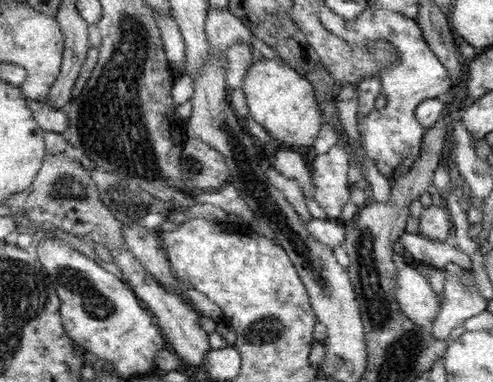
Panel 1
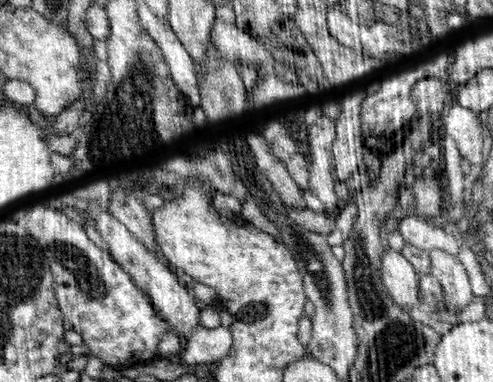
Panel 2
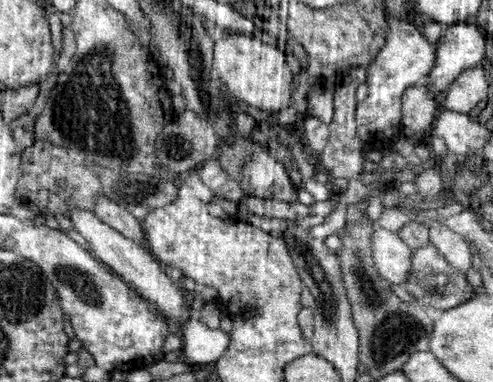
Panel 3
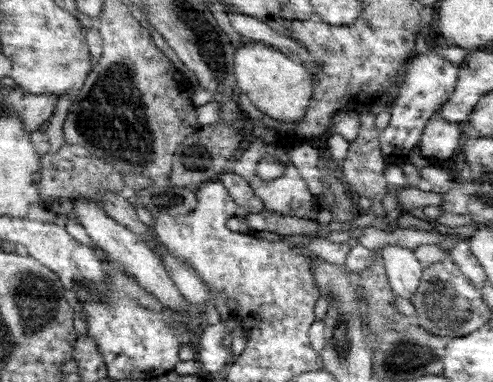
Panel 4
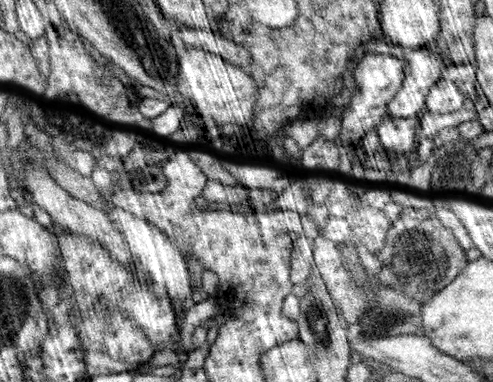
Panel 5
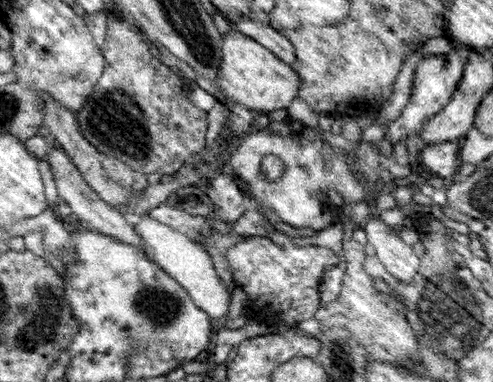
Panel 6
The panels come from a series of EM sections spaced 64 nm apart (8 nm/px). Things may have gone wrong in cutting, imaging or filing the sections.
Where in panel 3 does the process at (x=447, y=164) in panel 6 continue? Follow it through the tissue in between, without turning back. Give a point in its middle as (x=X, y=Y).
(x=419, y=109)

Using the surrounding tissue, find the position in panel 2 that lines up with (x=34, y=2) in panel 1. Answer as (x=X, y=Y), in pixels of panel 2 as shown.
(x=43, y=17)

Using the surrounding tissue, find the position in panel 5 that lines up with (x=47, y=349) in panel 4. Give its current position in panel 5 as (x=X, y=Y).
(x=21, y=349)

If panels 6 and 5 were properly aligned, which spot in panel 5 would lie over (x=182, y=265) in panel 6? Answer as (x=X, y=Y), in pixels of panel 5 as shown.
(x=151, y=247)

